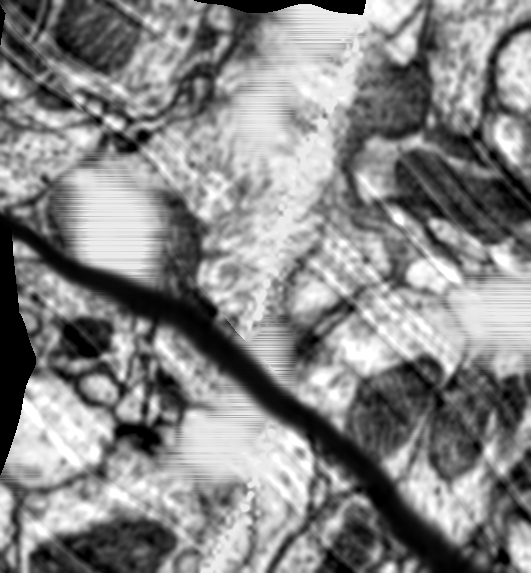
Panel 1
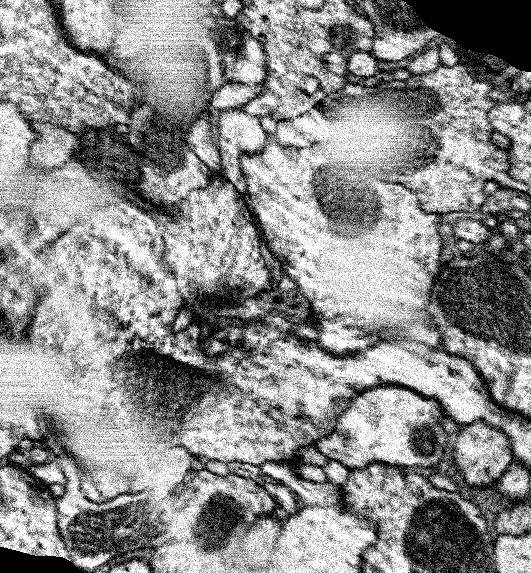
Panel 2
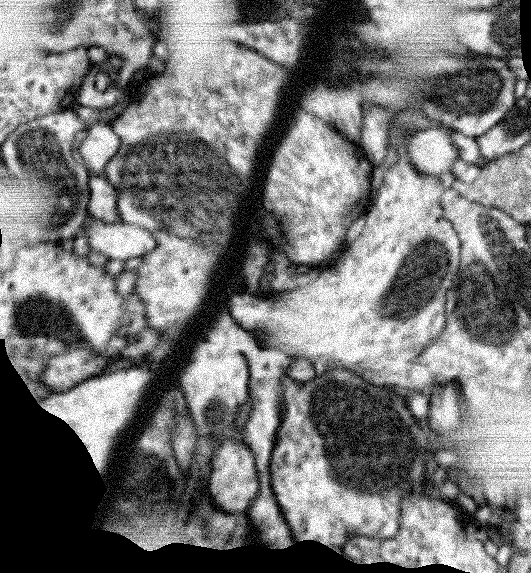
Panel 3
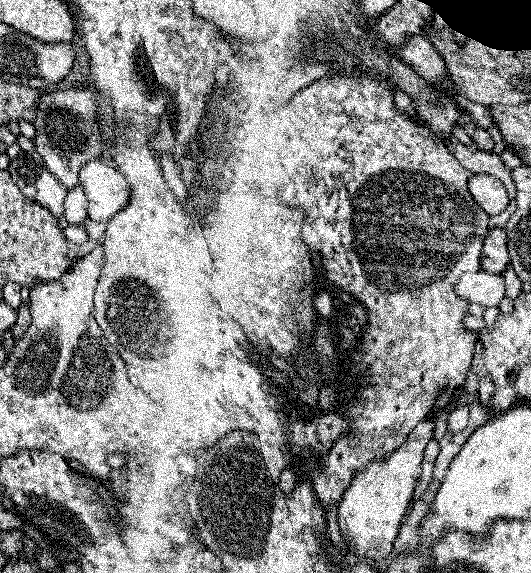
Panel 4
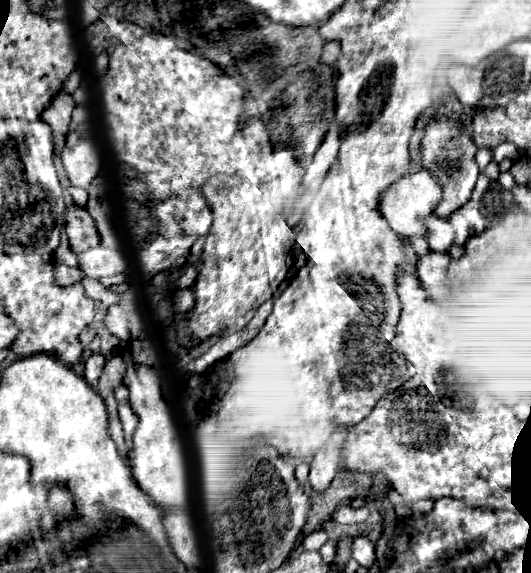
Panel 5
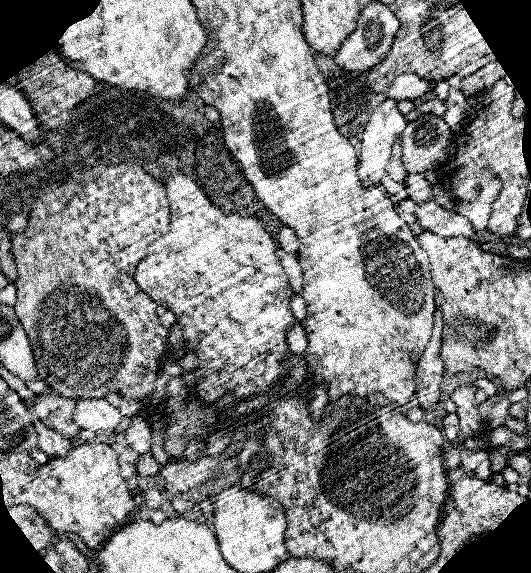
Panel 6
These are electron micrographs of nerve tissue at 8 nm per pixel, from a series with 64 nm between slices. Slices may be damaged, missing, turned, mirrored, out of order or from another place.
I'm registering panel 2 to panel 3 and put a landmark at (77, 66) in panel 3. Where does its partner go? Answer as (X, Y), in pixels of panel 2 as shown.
(17, 477)

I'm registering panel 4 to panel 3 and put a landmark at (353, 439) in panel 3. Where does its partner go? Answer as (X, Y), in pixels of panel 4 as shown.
(246, 512)

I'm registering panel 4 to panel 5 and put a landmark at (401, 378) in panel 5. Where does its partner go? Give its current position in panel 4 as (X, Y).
(107, 334)

